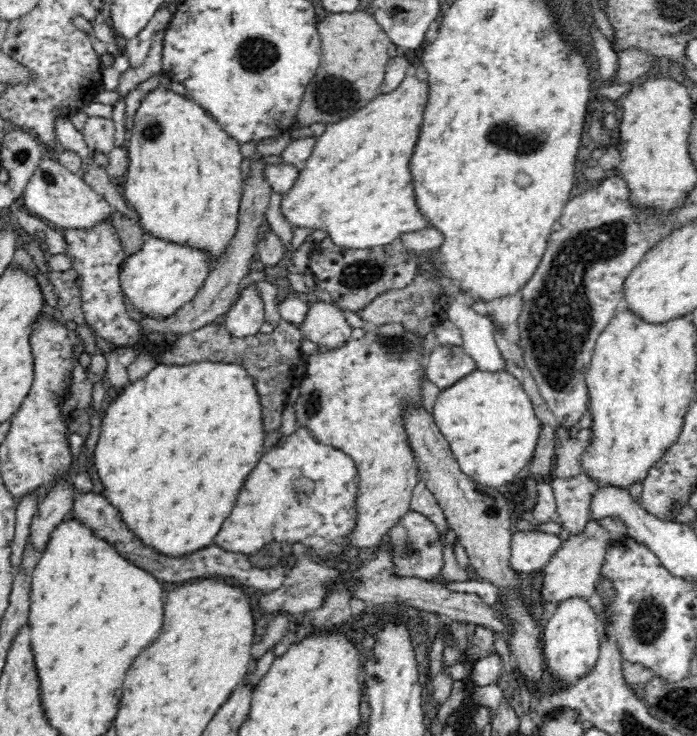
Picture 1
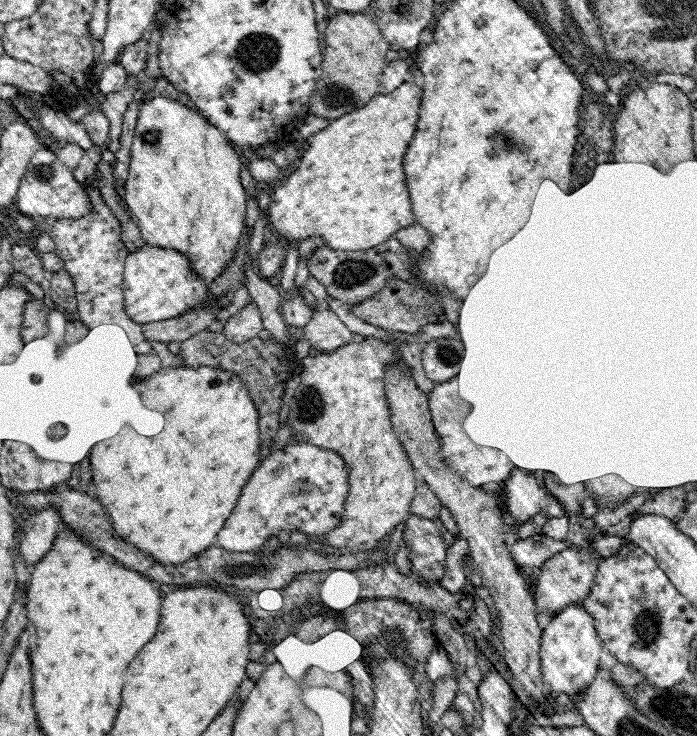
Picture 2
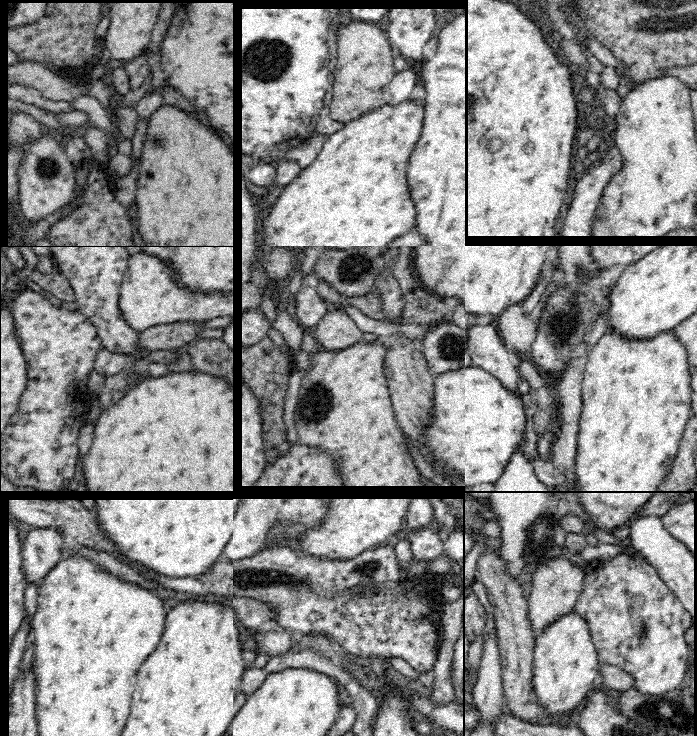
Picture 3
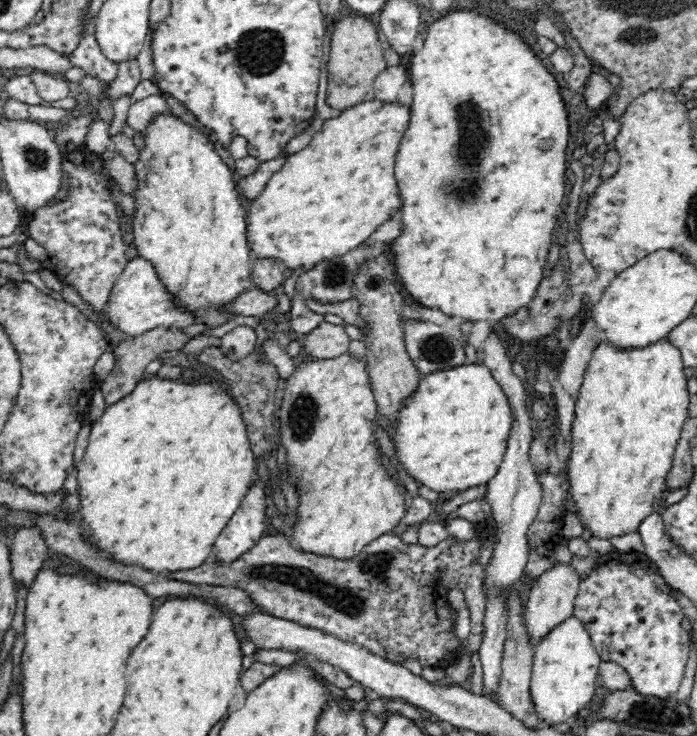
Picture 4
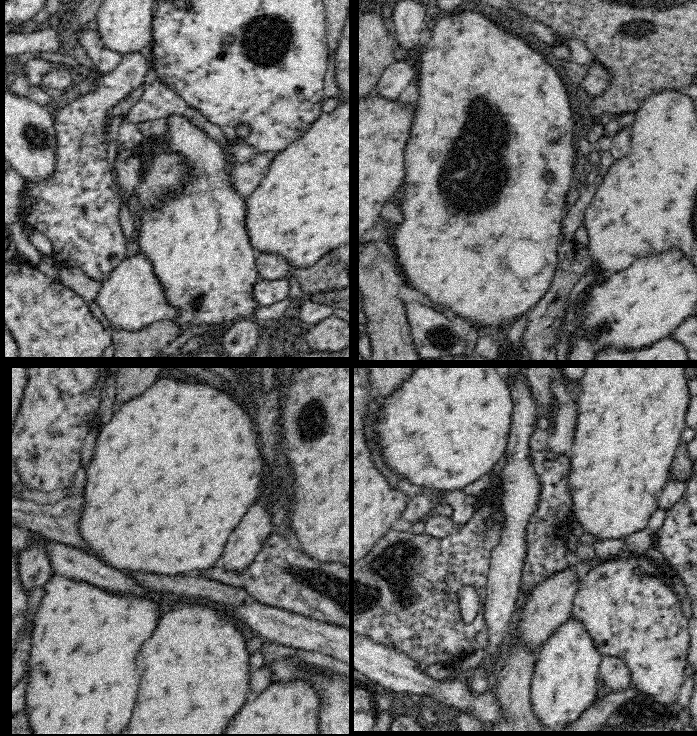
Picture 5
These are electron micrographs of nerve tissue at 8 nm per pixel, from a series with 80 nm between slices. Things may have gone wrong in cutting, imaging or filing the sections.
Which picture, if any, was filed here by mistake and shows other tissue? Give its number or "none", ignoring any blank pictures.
none

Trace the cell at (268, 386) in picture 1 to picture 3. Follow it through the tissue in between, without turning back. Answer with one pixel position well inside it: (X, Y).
(265, 368)

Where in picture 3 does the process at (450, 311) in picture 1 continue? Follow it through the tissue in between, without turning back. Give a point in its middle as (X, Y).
(486, 349)

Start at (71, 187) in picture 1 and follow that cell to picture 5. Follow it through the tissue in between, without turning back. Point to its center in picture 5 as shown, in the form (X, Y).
(25, 132)

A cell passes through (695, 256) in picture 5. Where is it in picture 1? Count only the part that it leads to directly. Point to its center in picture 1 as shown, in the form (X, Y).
(656, 118)

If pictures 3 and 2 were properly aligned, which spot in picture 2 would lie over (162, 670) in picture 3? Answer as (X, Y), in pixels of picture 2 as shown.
(154, 661)

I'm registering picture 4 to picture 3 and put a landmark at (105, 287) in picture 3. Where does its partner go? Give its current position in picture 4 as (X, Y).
(104, 286)

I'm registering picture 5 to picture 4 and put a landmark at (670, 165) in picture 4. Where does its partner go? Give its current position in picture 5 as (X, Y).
(680, 157)

